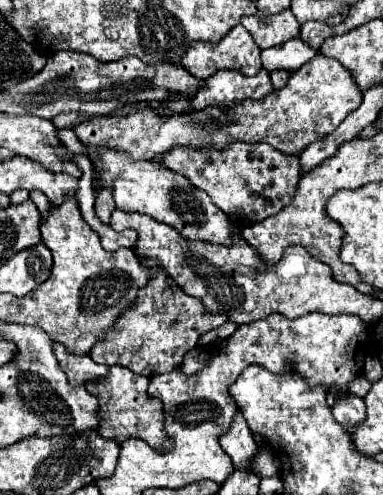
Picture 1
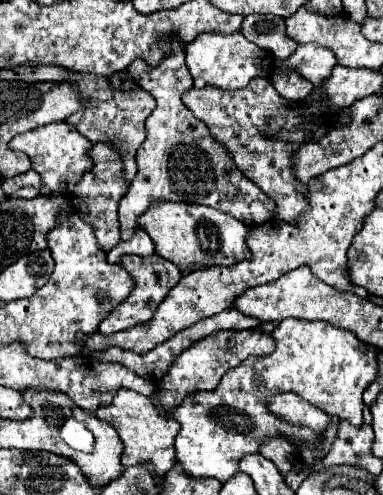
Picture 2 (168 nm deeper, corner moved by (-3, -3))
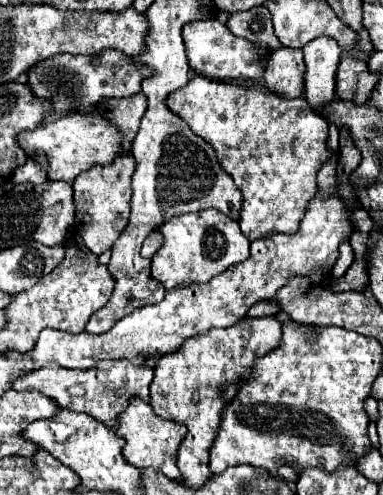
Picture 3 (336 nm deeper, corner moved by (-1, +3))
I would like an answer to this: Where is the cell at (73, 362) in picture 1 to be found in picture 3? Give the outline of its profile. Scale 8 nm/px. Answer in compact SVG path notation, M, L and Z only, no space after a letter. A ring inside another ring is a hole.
M99 362L93 370L65 370L59 366L45 366L41 370L23 374L15 382L15 390L35 390L53 398L61 408L73 412L85 412L95 420L103 422L107 428L117 426L117 416L129 406L131 398L141 398L149 402L149 384L153 380L153 368L133 366L129 362Z

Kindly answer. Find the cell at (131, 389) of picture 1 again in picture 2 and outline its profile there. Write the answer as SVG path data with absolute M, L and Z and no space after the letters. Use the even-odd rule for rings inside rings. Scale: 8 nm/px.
M119 388L119 392L113 396L113 402L107 406L99 406L95 416L101 420L107 420L117 430L121 442L123 442L123 454L121 464L125 468L135 466L139 462L153 462L159 476L167 474L175 466L175 436L179 434L179 422L171 418L161 418L155 408L151 408L151 400L135 390Z

